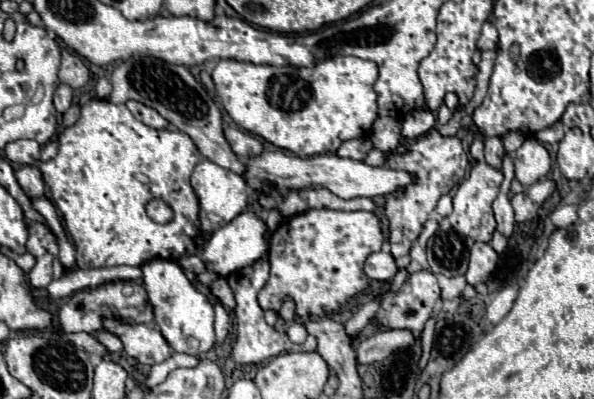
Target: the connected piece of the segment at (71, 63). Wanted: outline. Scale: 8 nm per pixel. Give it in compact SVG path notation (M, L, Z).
M64 49L58 77L62 83L70 85L72 89L80 89L88 83L88 69L76 53L70 53L68 49Z

